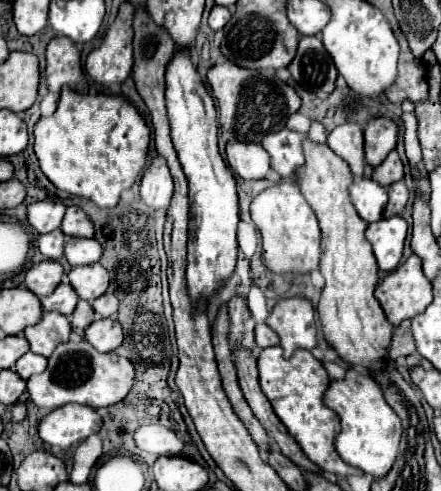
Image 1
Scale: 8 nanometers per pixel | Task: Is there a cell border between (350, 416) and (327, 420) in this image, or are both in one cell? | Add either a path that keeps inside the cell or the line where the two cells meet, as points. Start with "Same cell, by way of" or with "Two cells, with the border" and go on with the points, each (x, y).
Two cells, with the border (330, 380), (323, 397), (323, 403), (329, 409), (335, 411), (340, 419), (340, 433), (335, 439), (337, 453), (339, 453), (345, 463), (361, 470)

